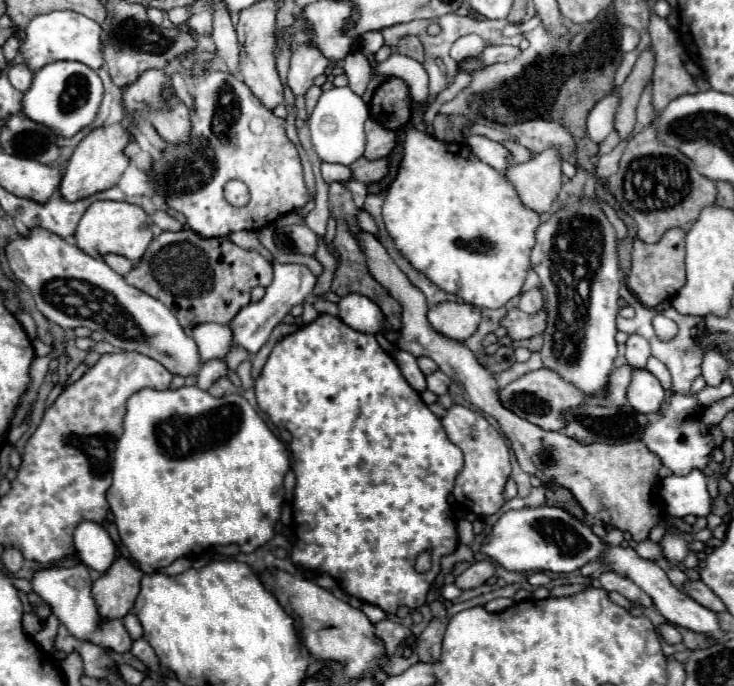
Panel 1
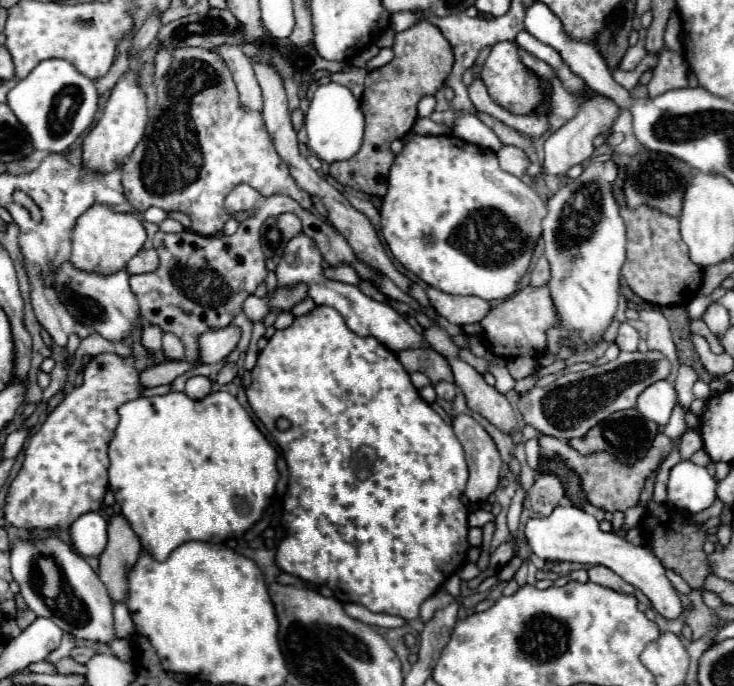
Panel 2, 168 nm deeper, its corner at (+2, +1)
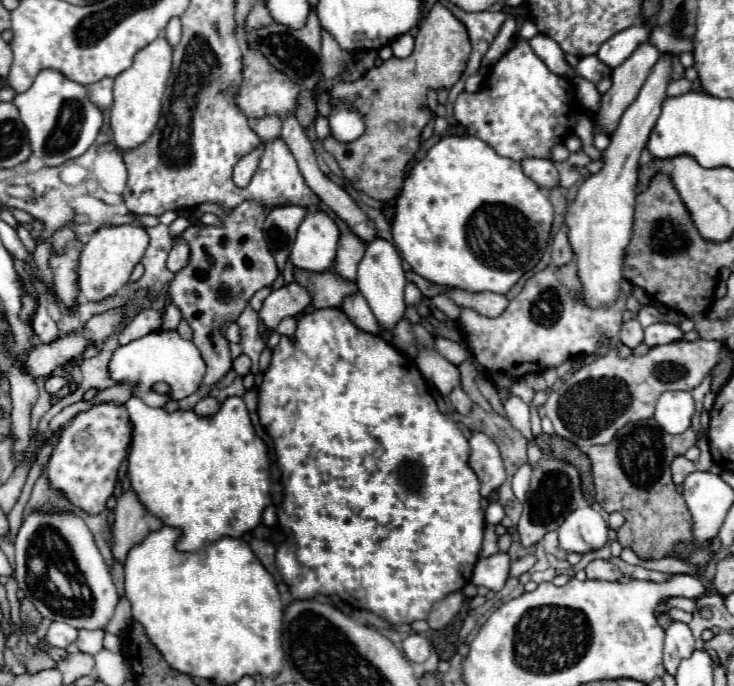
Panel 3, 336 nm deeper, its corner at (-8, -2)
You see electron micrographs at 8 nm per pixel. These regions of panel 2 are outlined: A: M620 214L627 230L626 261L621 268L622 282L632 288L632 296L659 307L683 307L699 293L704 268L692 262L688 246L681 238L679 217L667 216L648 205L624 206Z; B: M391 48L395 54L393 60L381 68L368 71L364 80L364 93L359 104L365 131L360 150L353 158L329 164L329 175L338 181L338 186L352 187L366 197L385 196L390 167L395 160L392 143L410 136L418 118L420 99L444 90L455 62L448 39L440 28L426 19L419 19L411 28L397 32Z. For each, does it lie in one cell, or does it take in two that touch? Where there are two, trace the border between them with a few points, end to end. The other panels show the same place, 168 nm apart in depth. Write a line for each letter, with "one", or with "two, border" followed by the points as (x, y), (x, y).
A: one
B: one

